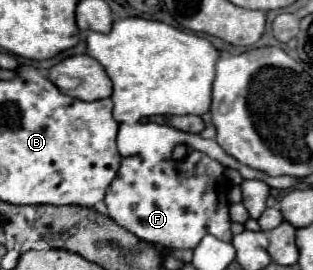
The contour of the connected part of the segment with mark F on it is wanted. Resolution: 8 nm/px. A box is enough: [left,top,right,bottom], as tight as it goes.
[105,149,231,249]

